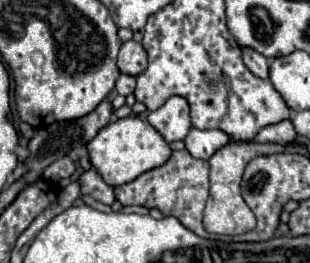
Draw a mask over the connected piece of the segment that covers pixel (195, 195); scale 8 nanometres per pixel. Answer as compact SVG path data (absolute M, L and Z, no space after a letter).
M187 149L173 151L165 165L145 171L137 179L115 187L115 197L119 197L121 205L155 207L163 215L177 217L195 235L205 237L205 239L213 239L213 235L207 233L201 223L203 207L205 207L205 199L207 199L207 161L191 157L191 153Z

